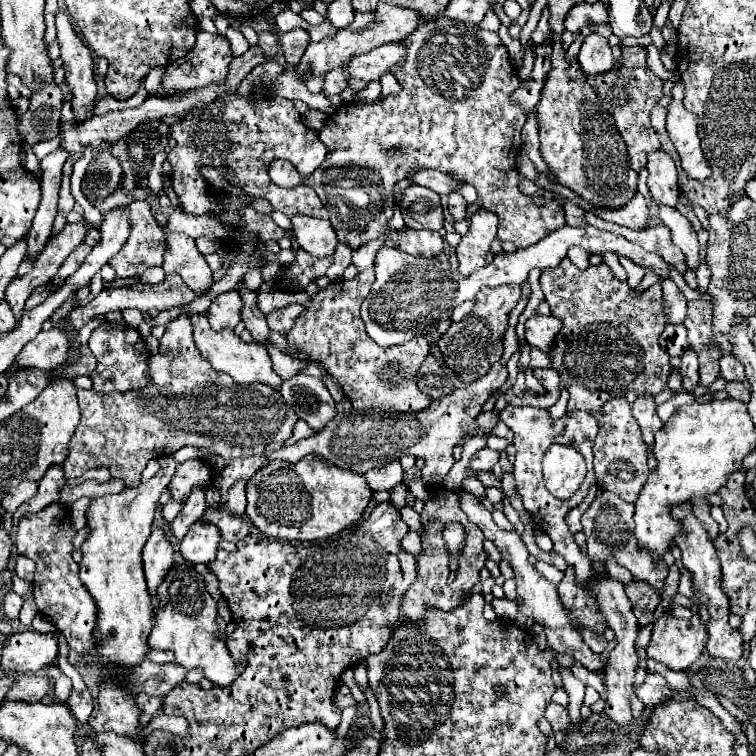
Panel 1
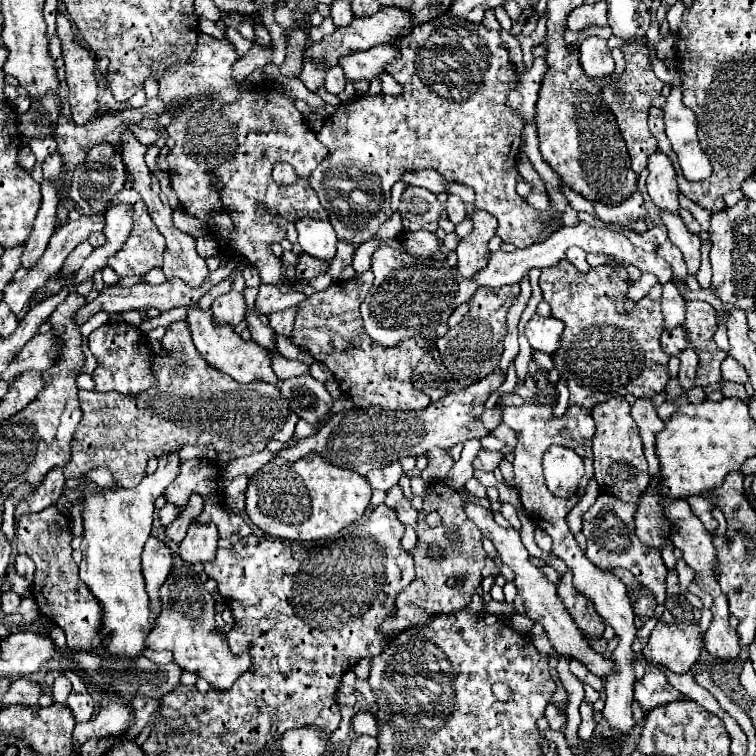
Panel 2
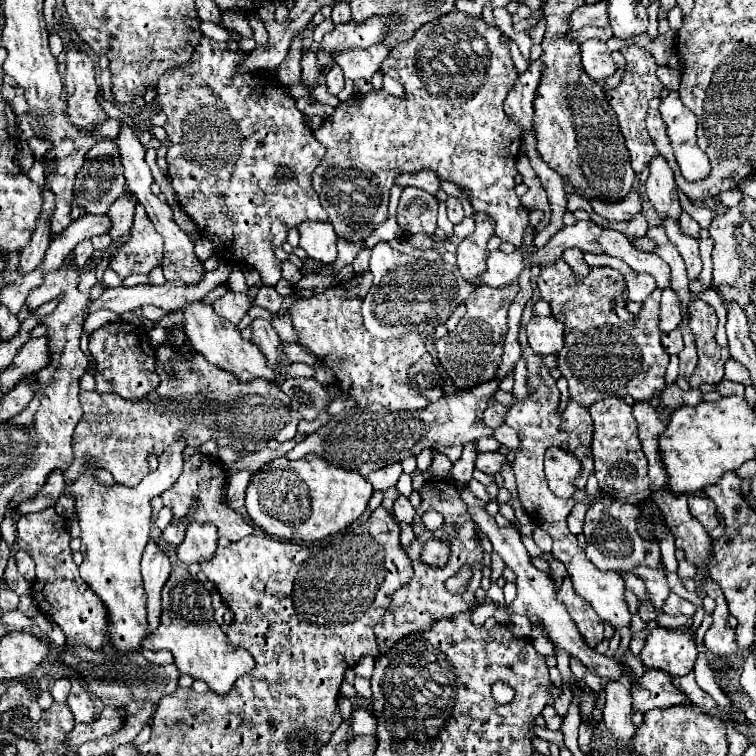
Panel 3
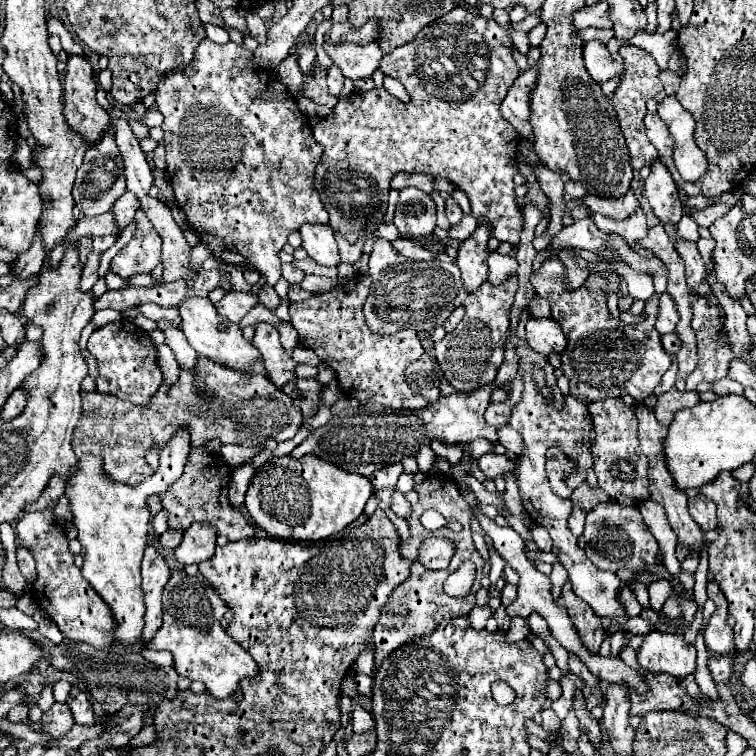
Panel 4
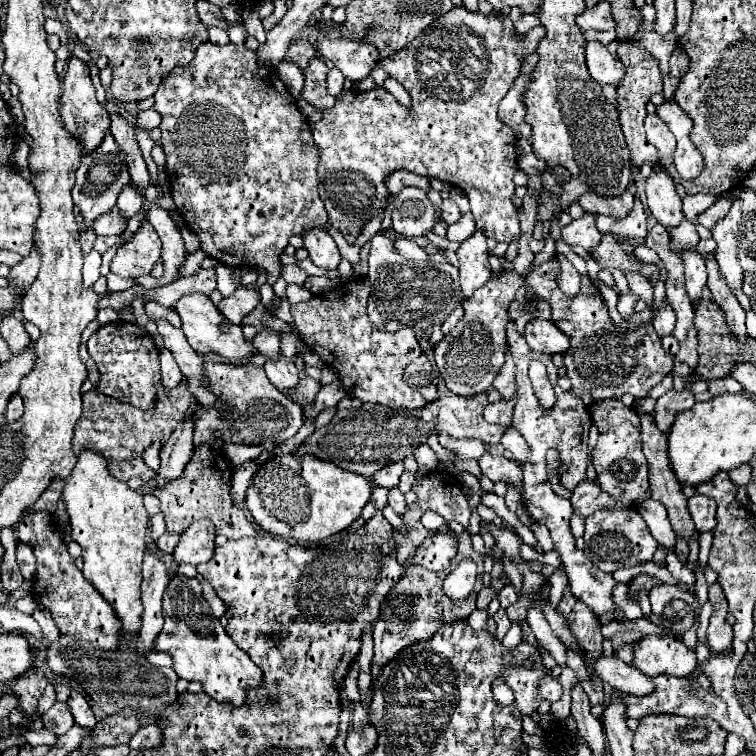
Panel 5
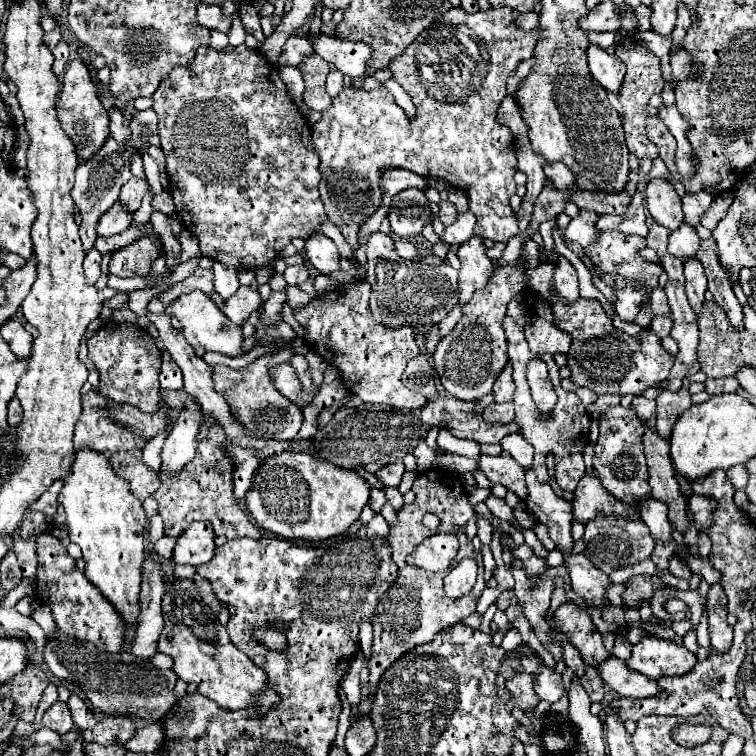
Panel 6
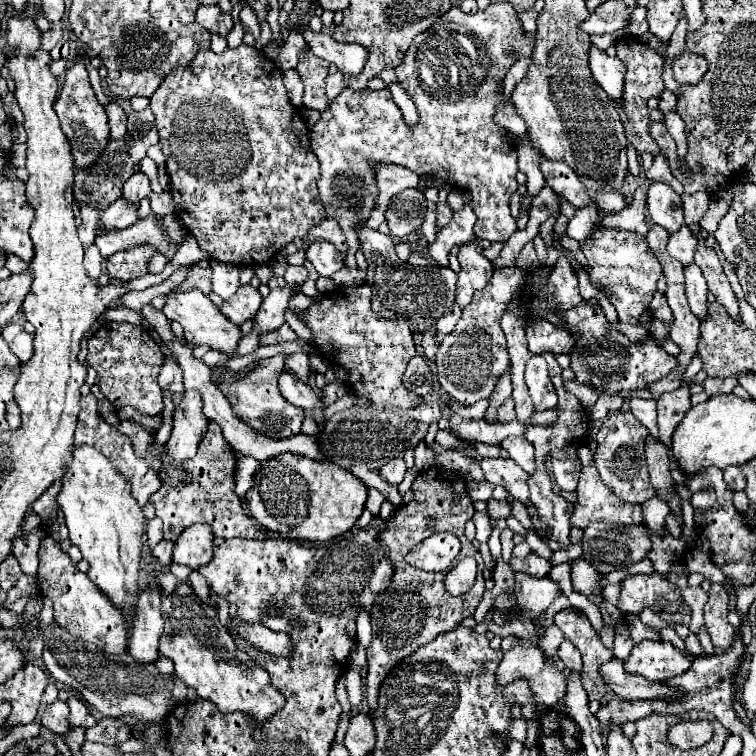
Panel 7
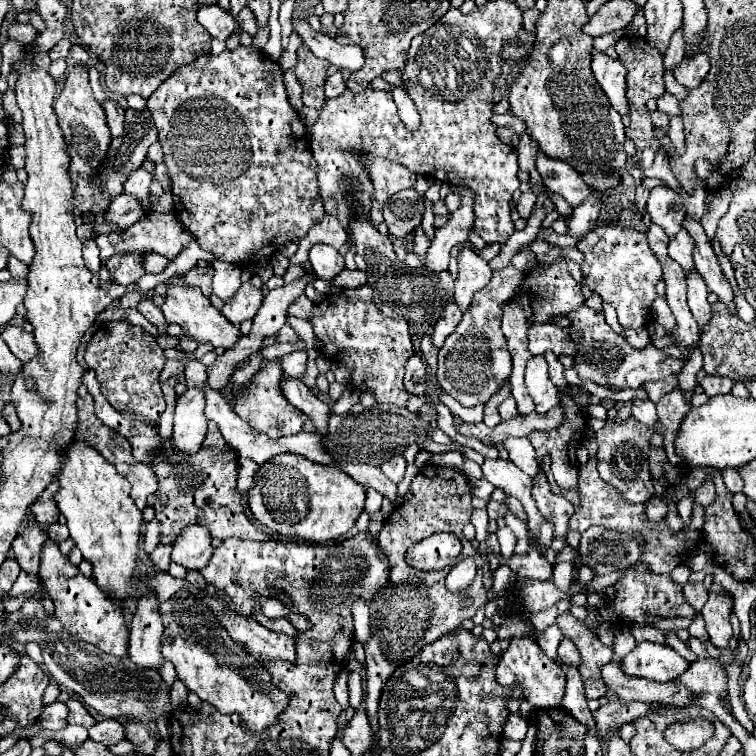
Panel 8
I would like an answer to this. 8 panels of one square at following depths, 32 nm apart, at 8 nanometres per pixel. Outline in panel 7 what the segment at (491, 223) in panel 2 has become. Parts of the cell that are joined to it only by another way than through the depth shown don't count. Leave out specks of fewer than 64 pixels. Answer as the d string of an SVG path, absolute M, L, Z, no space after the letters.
M476 240L460 246L458 260L460 272L456 284L456 302L460 304L460 308L464 308L472 300L472 294L488 284L494 268L492 262L482 254L482 246Z

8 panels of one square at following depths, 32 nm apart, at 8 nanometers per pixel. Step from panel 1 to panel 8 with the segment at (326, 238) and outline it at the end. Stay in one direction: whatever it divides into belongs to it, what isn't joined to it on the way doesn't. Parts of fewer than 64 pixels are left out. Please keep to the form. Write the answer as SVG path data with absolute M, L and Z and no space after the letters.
M314 244L308 252L308 258L316 276L322 280L332 280L344 268L342 254L338 254L338 250L328 244Z

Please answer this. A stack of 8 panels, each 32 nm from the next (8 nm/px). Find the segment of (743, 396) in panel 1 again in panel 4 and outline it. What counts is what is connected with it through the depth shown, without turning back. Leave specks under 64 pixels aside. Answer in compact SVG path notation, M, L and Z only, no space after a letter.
M724 378L724 380L718 380L712 384L712 390L718 394L718 396L726 396L726 394L744 394L744 388L742 384L730 380L730 378Z

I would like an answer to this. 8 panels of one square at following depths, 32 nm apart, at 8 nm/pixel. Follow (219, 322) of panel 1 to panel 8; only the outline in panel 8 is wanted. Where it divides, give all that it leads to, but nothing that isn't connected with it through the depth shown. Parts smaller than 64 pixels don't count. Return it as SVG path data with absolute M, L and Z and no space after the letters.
M244 282L238 292L224 302L222 314L236 326L240 326L240 322L244 320L252 320L262 304L262 292L258 288L254 288L250 282Z

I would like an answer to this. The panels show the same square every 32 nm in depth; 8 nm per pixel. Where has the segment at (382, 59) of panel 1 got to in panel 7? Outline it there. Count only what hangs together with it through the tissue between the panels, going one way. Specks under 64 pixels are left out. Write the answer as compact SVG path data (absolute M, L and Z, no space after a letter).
M308 26L300 28L304 40L308 42L310 50L328 60L330 64L334 64L340 72L350 74L350 76L358 76L364 70L364 64L368 60L368 48L360 46L360 44L344 44L334 40L328 34L314 34Z

